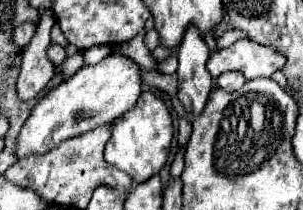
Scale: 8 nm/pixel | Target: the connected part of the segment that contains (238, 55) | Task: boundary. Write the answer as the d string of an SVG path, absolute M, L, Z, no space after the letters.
M243 38L231 48L213 52L207 60L207 70L213 78L219 78L221 72L237 70L243 72L247 80L253 80L259 76L271 76L275 70L281 70L283 64L285 58L277 50Z

